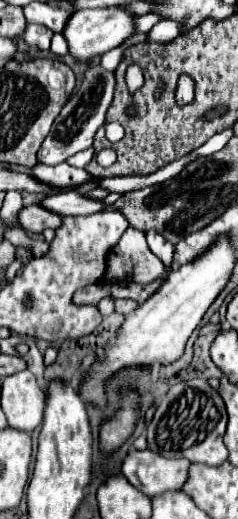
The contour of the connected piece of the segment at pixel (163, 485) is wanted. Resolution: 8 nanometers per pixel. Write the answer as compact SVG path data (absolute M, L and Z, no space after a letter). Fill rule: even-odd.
M130 448L122 464L122 474L142 494L154 498L168 490L180 490L188 478L186 458L164 458L152 450Z

